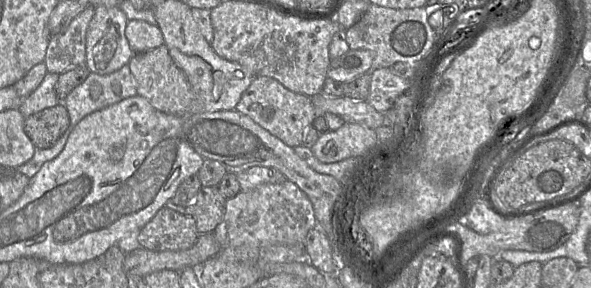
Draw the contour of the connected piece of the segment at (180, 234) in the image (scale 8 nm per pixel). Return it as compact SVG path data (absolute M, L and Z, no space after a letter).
M167 206L158 210L154 217L139 230L138 243L153 250L186 250L199 236L195 219Z

